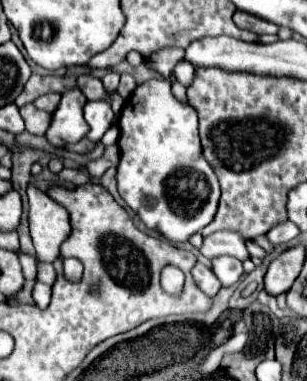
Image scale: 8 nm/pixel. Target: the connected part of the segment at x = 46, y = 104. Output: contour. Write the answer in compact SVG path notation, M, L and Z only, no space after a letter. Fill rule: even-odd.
M44 94L44 96L40 96L40 98L34 100L34 106L52 114L56 110L58 102L60 102L60 94Z

